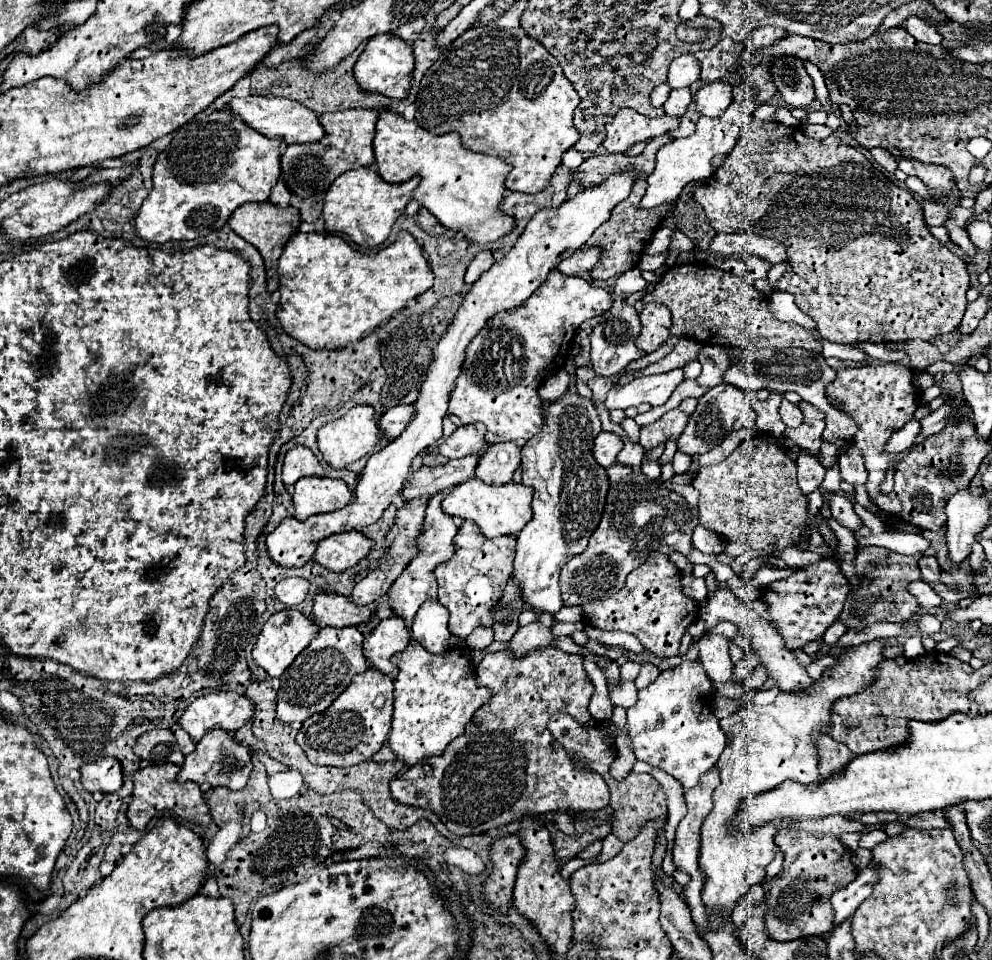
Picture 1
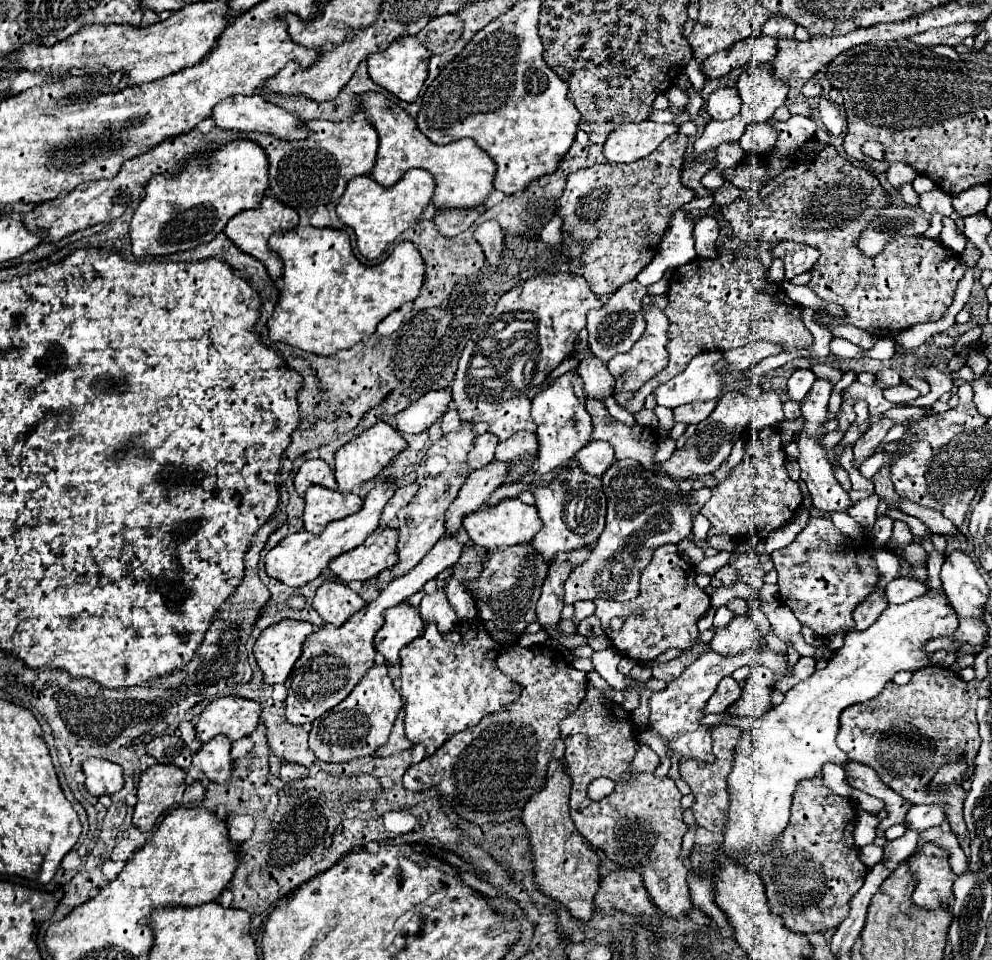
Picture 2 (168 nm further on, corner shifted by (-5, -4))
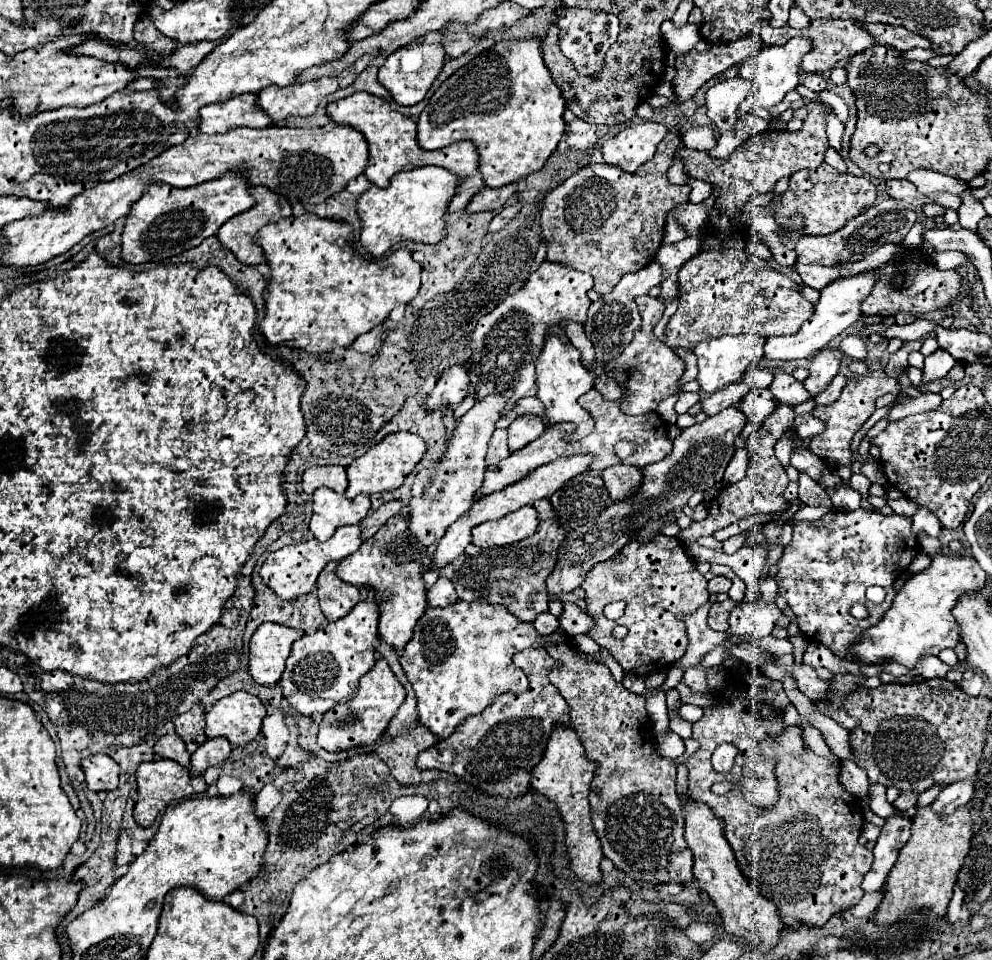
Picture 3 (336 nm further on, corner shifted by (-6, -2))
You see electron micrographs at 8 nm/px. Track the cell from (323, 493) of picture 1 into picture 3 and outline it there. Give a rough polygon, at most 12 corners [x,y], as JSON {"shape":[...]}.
{"shape":[[331,489],[313,493],[309,529],[325,541],[337,527],[357,525],[369,495],[347,499]]}

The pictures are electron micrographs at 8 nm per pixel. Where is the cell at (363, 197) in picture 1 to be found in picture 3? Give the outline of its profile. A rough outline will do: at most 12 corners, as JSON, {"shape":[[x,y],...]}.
{"shape":[[443,167],[397,173],[357,203],[361,245],[439,243],[459,177]]}

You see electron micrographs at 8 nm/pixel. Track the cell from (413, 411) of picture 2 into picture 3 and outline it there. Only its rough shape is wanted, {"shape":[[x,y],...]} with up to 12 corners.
{"shape":[[467,363],[443,371],[427,407],[459,405],[469,395]]}

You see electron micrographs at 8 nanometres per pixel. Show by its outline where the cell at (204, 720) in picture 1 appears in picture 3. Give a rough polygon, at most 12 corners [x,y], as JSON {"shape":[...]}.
{"shape":[[237,691],[207,711],[207,737],[245,747],[261,731],[265,705]]}

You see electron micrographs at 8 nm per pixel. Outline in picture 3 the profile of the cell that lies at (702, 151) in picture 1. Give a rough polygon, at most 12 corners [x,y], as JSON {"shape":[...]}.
{"shape":[[811,39],[765,45],[741,63],[755,91],[739,105],[773,107],[799,85]]}

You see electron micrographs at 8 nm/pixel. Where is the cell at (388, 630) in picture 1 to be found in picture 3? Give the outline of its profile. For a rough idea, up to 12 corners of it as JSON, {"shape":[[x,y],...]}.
{"shape":[[391,517],[337,567],[381,591],[379,639],[403,649],[427,609],[427,547]]}

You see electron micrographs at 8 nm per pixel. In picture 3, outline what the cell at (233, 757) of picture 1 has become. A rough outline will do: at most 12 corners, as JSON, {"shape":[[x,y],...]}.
{"shape":[[207,739],[191,755],[191,777],[211,765],[223,765],[231,743]]}

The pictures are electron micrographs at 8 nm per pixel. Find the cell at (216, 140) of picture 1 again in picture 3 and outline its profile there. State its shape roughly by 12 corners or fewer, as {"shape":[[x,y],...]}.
{"shape":[[235,171],[151,183],[127,213],[121,259],[161,263],[251,209]]}

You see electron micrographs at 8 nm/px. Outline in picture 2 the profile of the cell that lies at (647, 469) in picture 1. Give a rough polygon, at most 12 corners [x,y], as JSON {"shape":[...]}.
{"shape":[[670,437],[658,445],[654,467],[658,467],[674,453],[676,443]]}

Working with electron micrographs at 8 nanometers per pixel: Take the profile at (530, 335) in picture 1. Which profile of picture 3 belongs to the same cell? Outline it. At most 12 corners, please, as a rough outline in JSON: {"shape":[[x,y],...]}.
{"shape":[[541,263],[479,319],[471,393],[535,395],[547,327],[585,323],[593,279]]}

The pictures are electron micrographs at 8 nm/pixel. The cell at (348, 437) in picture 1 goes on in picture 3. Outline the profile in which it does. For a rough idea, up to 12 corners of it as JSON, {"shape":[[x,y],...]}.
{"shape":[[413,433],[387,435],[349,465],[345,495],[403,485],[427,447]]}

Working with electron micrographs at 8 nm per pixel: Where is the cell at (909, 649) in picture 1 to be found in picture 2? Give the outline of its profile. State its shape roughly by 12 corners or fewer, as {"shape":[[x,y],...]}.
{"shape":[[894,579],[886,585],[890,603],[912,601],[928,591],[924,583]]}

